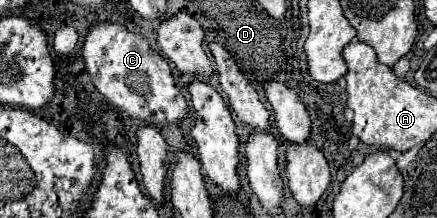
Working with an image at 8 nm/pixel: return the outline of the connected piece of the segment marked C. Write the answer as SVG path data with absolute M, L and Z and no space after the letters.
M95 23L89 27L81 47L85 67L97 91L109 99L111 105L127 111L143 123L179 123L187 115L187 103L175 85L167 59L151 49L141 33L131 33L119 23Z

